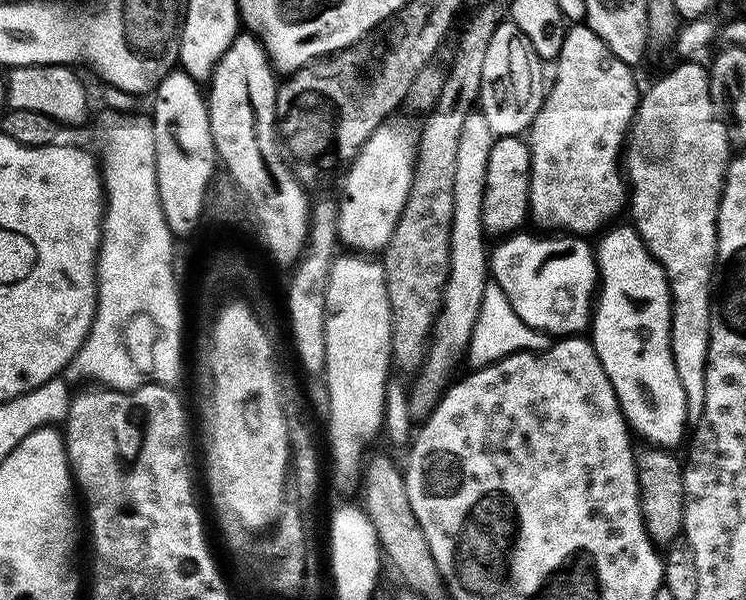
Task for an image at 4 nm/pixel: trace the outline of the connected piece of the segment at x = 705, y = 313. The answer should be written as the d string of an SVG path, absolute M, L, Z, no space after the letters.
M680 62L677 68L672 68L649 92L645 91L640 97L640 103L636 105L636 115L630 125L630 131L626 137L626 184L630 189L630 212L632 208L631 223L644 239L648 252L664 268L668 279L668 288L672 291L672 357L675 360L676 370L681 373L680 381L686 386L699 383L699 375L687 374L685 368L696 367L703 372L708 361L708 343L710 342L710 314L712 313L712 289L714 287L714 269L716 266L716 219L720 209L720 194L724 191L724 174L728 171L730 163L730 145L728 131L720 120L720 116L714 110L714 102L710 98L710 86L708 85L708 70L702 63Z

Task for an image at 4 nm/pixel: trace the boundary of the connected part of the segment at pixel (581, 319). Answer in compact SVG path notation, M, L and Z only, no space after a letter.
M528 230L508 234L490 252L490 276L506 294L514 314L526 326L548 333L552 338L567 338L583 333L589 327L594 311L594 297L598 292L598 265L593 245L585 237L575 234L544 234L531 236Z

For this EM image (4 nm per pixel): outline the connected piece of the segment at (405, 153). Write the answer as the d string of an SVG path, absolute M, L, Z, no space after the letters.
M381 124L374 134L362 146L362 150L355 160L347 165L348 177L344 180L344 197L338 200L338 218L336 225L340 231L338 240L345 249L356 254L380 254L388 247L392 240L394 230L398 226L398 218L406 206L406 198L410 194L412 175L416 169L416 150L418 136L415 131L411 132L404 124Z

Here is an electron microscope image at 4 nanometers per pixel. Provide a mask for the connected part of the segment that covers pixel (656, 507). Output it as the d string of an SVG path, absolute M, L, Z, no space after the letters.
M641 443L633 451L640 509L646 526L646 534L657 546L677 543L684 530L684 464L673 449L661 448L659 444Z

